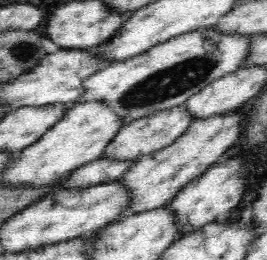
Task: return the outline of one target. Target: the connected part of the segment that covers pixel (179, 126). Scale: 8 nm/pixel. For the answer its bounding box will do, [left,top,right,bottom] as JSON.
[102,107,192,162]

